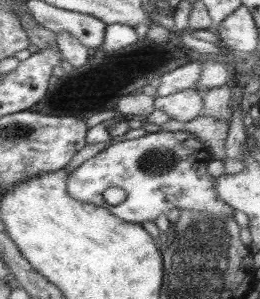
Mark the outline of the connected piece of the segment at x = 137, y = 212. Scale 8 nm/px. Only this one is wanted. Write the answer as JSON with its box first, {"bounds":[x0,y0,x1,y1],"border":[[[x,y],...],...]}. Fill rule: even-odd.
{"bounds":[66,132,233,225],"border":[[[150,132],[134,140],[122,140],[112,144],[85,162],[78,161],[75,170],[69,173],[66,190],[76,201],[105,208],[116,218],[132,224],[141,225],[142,222],[152,222],[156,216],[166,214],[171,208],[178,208],[179,211],[197,210],[209,214],[211,218],[233,217],[231,206],[217,197],[215,184],[218,178],[206,172],[206,165],[212,160],[206,144],[202,144],[190,132]],[[110,186],[118,186],[126,193],[125,199],[114,206],[108,205],[101,197],[104,189]]]}

